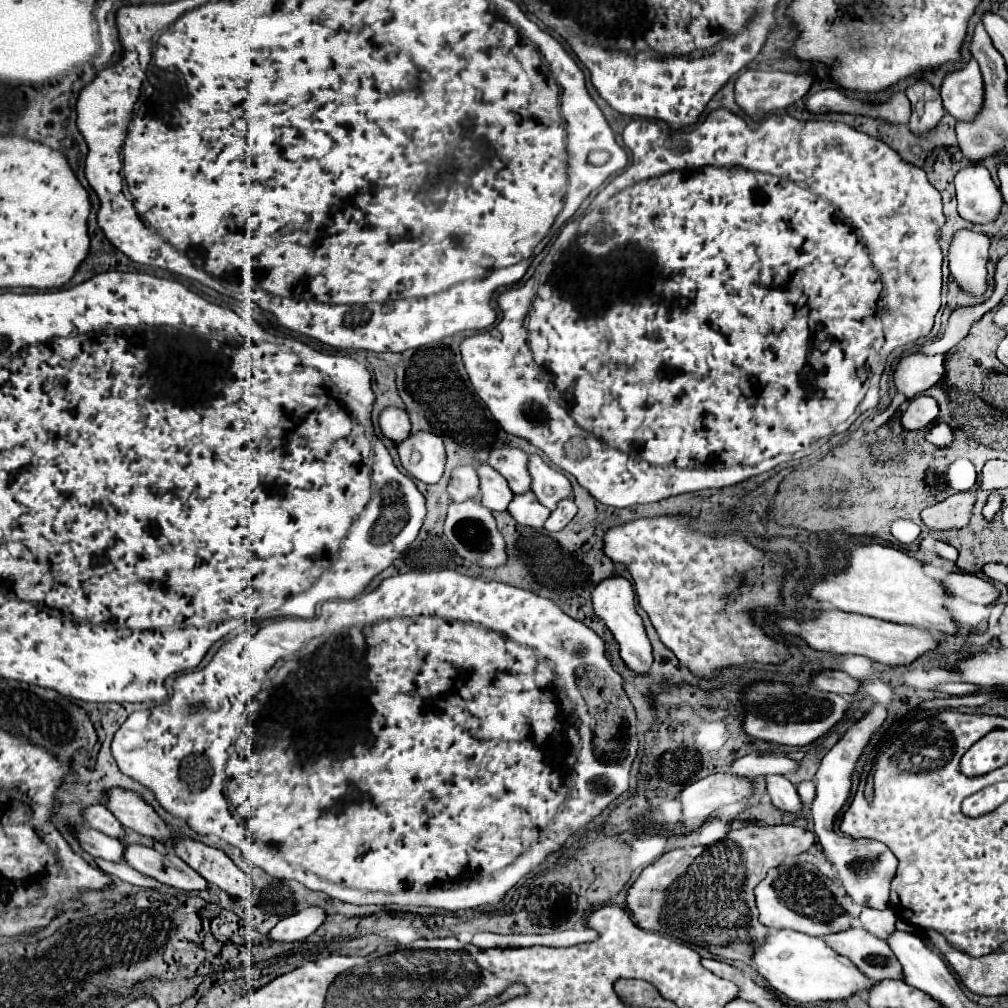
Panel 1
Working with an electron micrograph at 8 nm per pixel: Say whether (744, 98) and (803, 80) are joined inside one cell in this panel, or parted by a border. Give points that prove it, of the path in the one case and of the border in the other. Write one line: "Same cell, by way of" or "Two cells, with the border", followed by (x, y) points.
Same cell, by way of (774, 92)

